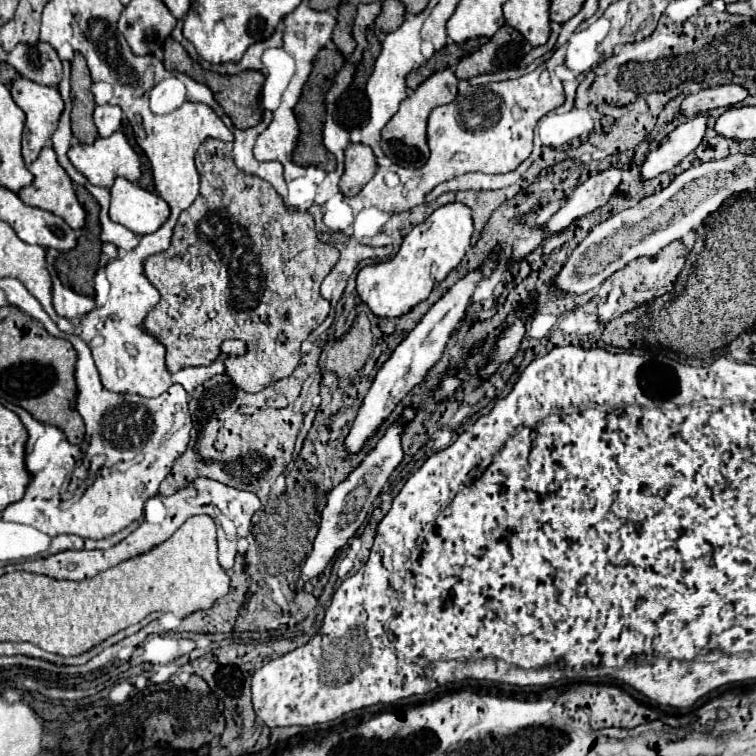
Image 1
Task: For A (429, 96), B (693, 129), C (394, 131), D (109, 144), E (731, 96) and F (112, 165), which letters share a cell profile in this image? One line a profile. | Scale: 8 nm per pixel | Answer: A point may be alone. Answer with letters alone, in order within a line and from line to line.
A C
B
D F
E

